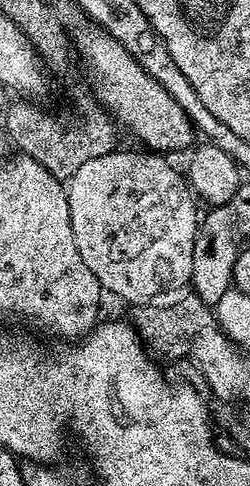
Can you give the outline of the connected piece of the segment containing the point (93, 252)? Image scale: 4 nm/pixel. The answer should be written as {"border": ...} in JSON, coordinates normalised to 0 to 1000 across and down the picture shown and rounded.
{"border":[[[460,309],[340,333],[268,377],[280,453],[296,498],[332,539],[396,576],[404,595],[520,621],[588,628],[680,593],[748,591],[764,582],[772,506],[792,475],[792,442],[776,399],[748,368],[652,319],[556,309]]]}

